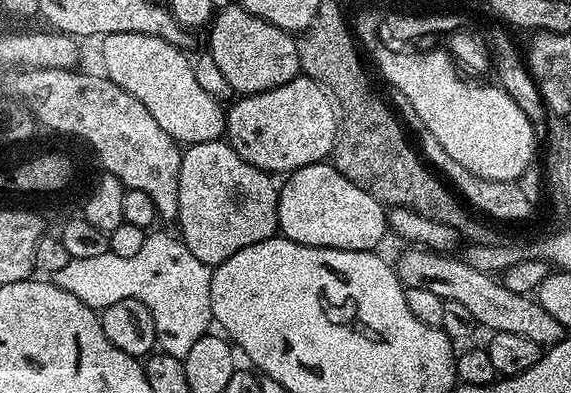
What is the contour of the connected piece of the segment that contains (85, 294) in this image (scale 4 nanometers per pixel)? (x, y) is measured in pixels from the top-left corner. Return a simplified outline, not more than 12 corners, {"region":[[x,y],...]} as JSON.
{"region":[[148,233],[134,257],[69,259],[54,281],[93,309],[142,301],[183,360],[214,323],[213,268]]}

